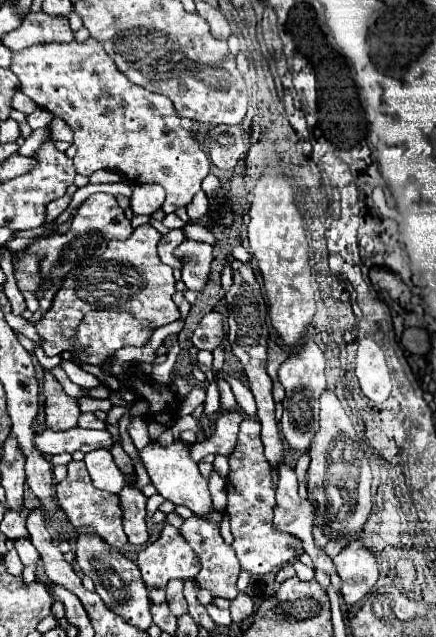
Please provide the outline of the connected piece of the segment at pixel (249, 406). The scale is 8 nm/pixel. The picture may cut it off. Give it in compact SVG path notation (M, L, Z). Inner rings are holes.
M219 371L215 374L224 378L231 386L235 395L238 406L242 408L245 414L250 417L256 416L256 402L250 389L241 384L241 381L224 371Z

